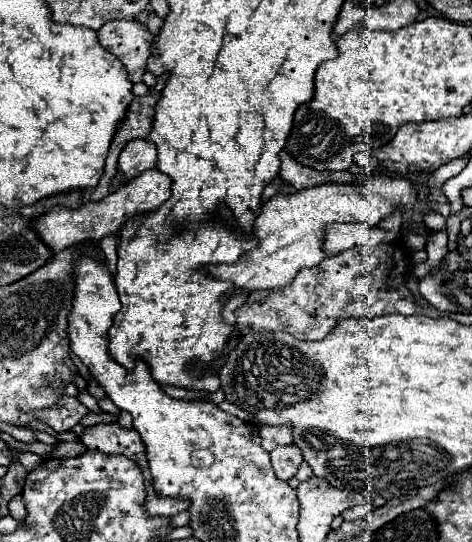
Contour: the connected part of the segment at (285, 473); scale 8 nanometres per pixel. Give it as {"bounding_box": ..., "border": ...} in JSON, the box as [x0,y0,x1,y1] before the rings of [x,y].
{"bounding_box":[271,444,303,482],"border":[[[293,444],[289,446],[279,446],[271,452],[271,464],[275,470],[275,476],[283,482],[287,482],[289,478],[293,478],[299,470],[299,464],[303,462],[299,448],[295,448]]]}

